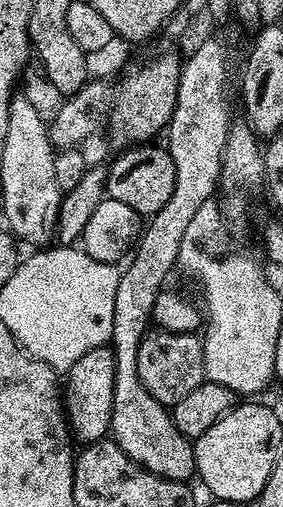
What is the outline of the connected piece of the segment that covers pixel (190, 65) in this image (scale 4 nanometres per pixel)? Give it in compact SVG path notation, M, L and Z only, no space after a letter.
M206 40L190 57L185 57L182 65L182 74L180 76L180 82L178 83L178 89L176 90L176 106L172 110L172 118L168 125L168 131L165 133L165 143L168 145L168 151L172 158L172 166L176 166L176 186L172 186L172 198L168 198L168 202L164 202L164 206L160 206L160 210L156 210L154 216L149 217L148 223L143 227L136 247L133 249L132 255L129 257L128 263L121 269L118 277L118 285L116 286L116 298L114 299L114 305L112 306L112 334L108 337L109 343L112 345L114 358L115 358L115 388L112 390L112 410L109 435L120 446L120 450L124 450L124 454L128 454L128 458L132 458L132 462L136 462L139 468L147 468L152 474L157 476L163 476L169 480L180 480L183 482L189 481L191 477L195 475L194 470L194 446L191 437L180 434L180 430L176 430L174 425L174 417L171 409L160 403L156 398L152 398L152 394L148 394L148 390L138 380L138 371L136 370L136 354L140 350L140 342L142 341L144 333L151 327L151 316L153 314L153 307L156 303L156 296L162 292L166 279L170 276L170 271L175 271L178 262L178 247L180 242L184 238L184 230L188 230L188 222L192 222L192 214L196 214L196 210L200 210L200 206L204 206L204 202L215 199L216 187L220 182L220 175L222 170L222 154L224 148L224 142L228 136L228 130L232 123L232 117L230 117L230 92L226 87L230 84L230 56L226 53L226 48L218 40Z

